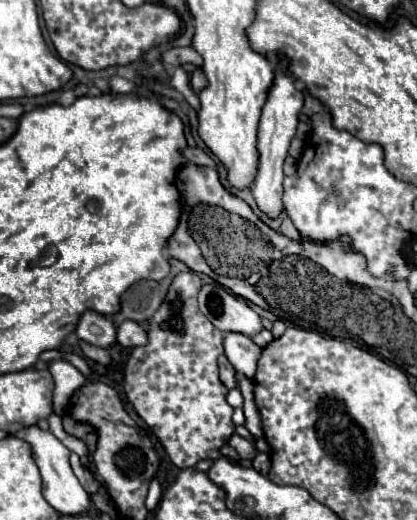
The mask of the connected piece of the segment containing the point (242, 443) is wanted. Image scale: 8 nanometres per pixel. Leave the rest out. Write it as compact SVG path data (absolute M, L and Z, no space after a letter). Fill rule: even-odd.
M239 436L239 442L229 442L229 446L233 446L243 458L247 458L247 460L251 460L253 458L253 442L249 442L249 440L245 440L245 438L241 438Z

